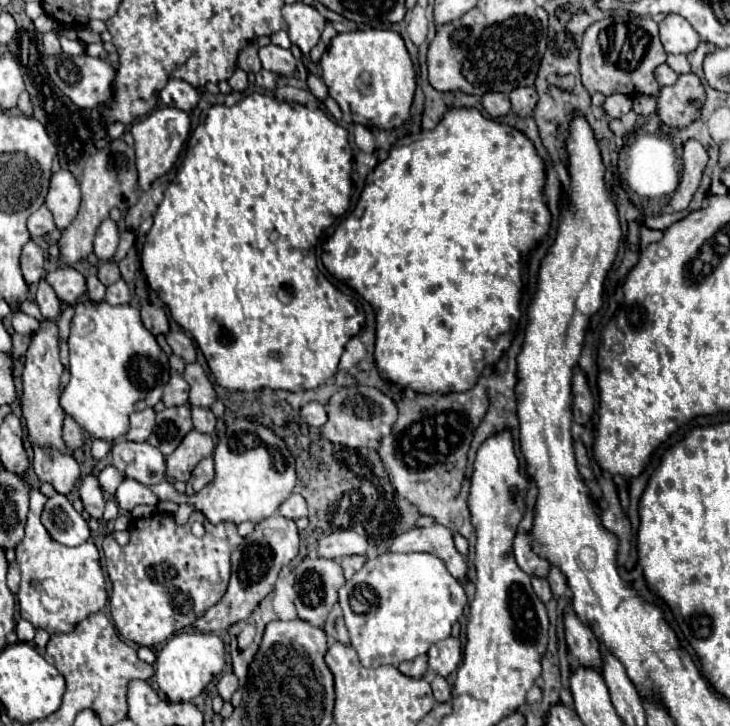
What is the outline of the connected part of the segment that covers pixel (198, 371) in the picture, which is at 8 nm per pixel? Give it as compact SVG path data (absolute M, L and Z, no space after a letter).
M197 362L187 364L183 378L191 386L189 404L191 406L199 406L199 408L211 408L213 402L217 400L217 396L215 396L215 390L213 390L211 380L205 376L203 368Z

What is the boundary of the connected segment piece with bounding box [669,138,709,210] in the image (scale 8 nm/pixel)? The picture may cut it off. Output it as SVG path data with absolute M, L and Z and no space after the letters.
M691 138L683 144L683 176L681 176L679 188L675 190L669 202L673 210L685 210L689 206L693 194L701 184L701 176L707 166L707 160L709 156L707 156L707 150L701 146L701 142Z

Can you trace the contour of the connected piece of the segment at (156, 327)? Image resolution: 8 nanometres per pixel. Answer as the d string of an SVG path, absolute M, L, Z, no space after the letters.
M145 304L145 306L141 308L141 320L143 320L143 326L145 326L153 336L159 336L159 334L167 334L167 332L169 332L169 320L167 320L165 312L163 312L159 306Z

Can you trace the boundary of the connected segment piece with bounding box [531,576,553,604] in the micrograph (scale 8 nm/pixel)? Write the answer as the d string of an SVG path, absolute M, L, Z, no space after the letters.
M533 576L531 578L531 584L533 584L533 590L535 590L535 594L547 604L549 600L551 600L551 588L549 588L549 582L547 582L547 578L537 578L537 576Z

